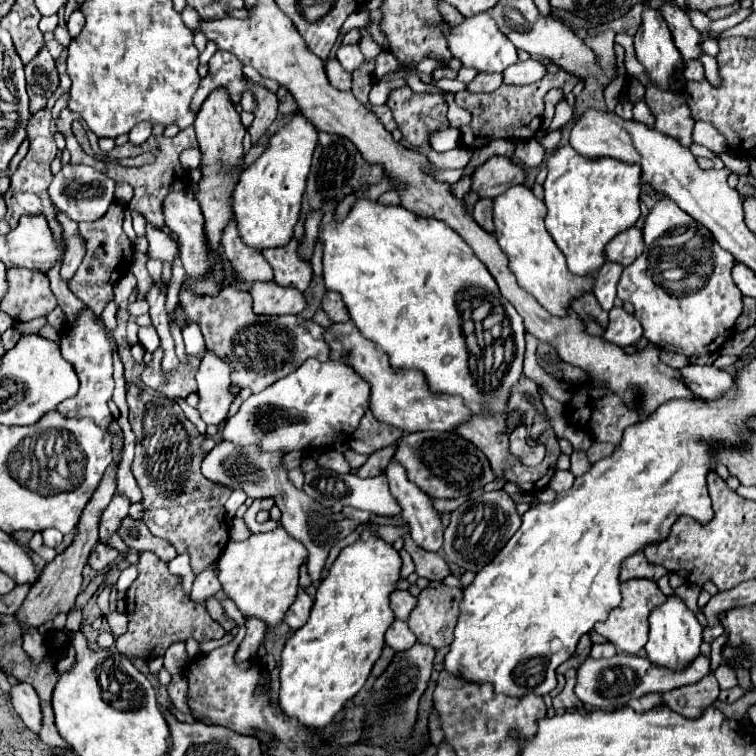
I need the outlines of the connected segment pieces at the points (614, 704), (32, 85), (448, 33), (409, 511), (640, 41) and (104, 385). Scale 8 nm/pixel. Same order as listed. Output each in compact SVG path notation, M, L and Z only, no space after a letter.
M616 654L614 658L602 658L602 660L586 658L584 664L578 668L576 696L589 708L616 710L626 706L632 698L640 698L650 692L662 694L680 686L696 684L700 678L708 674L708 670L710 670L710 660L704 656L698 656L696 664L692 664L692 668L686 668L684 672L668 672L666 668L660 668L652 664L648 658L642 658L636 654Z
M46 46L40 50L40 56L36 56L36 60L26 64L26 82L30 96L30 114L36 114L46 106L48 98L58 88L58 72Z
M480 14L480 16L472 16L462 20L458 26L442 26L436 24L448 42L448 50L452 52L454 58L458 58L462 62L462 66L466 68L474 68L478 72L504 72L508 66L518 62L518 54L516 54L516 46L510 44L510 40L500 32L500 28L496 26L494 18L490 14Z
M390 460L386 466L386 476L390 482L390 492L402 504L402 518L410 524L410 538L428 552L438 552L442 548L444 526L438 512L432 508L430 498L416 488L406 476L406 470Z
M644 8L640 30L634 36L634 48L638 62L646 68L648 76L658 88L670 88L672 72L684 62L674 46L672 34L660 10Z
M84 308L72 324L66 324L62 330L60 342L62 356L74 366L80 378L80 390L74 398L64 400L58 406L58 412L68 418L92 418L102 430L106 430L112 422L108 400L112 398L114 380L112 380L112 342L106 334L106 326L100 316L96 316L90 308Z

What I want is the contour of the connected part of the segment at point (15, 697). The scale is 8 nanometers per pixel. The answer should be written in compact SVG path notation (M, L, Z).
M22 682L18 686L12 686L10 698L12 698L14 710L20 714L22 722L28 726L28 730L38 734L42 728L42 710L40 710L40 698L38 698L36 690L30 684Z

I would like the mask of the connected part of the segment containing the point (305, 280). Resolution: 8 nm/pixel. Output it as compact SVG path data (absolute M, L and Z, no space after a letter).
M294 238L284 248L268 248L262 252L274 268L274 282L278 286L292 286L304 292L312 280L312 266L298 258L298 240Z

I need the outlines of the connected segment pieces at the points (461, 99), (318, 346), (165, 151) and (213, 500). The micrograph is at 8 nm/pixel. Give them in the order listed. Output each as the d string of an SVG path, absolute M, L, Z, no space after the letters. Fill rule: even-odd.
M546 72L542 80L528 84L528 86L506 86L502 84L498 90L490 94L470 94L470 92L456 92L454 102L468 112L472 112L472 122L468 126L460 128L460 142L464 148L476 150L486 146L492 140L504 138L504 140L530 140L534 134L542 128L542 112L544 112L544 96L552 88L560 88L564 94L572 92L572 88L578 84L576 76L568 76L568 72Z
M226 286L220 296L192 296L192 292L180 290L180 304L184 306L190 322L202 326L206 348L216 352L232 368L234 386L262 392L296 370L304 360L318 358L326 362L330 356L322 326L312 320L302 320L300 316L256 316L252 312L250 294L236 292L232 286Z
M186 128L186 130L182 130L180 134L176 134L174 138L150 136L150 138L148 138L144 144L140 144L140 146L132 146L132 144L130 144L130 152L138 152L138 154L150 152L150 154L154 154L154 158L156 158L152 164L144 164L144 166L140 166L140 168L122 168L120 164L114 164L114 162L102 164L102 162L98 162L98 160L86 156L86 154L80 150L80 146L76 146L76 150L74 150L74 154L72 154L72 162L106 168L106 170L110 172L110 178L114 178L116 182L122 182L122 180L130 182L130 184L134 186L134 198L132 198L132 202L130 202L128 208L140 212L148 222L162 222L162 224L164 224L162 202L164 202L164 196L166 196L168 192L174 192L174 190L180 190L180 188L182 188L182 186L178 186L178 176L180 176L180 180L182 180L182 174L178 174L178 172L184 172L184 168L178 164L178 156L180 156L180 152L182 152L184 148L190 148L190 146L198 146L194 128Z
M132 386L128 390L128 408L130 408L130 426L136 434L136 458L132 464L134 478L142 490L142 506L144 506L144 524L150 528L150 532L162 540L168 540L178 554L188 552L192 560L194 574L200 574L202 570L210 568L214 560L220 558L224 546L228 544L228 524L226 524L226 510L224 502L230 496L228 488L222 488L218 484L212 484L206 480L200 472L200 464L208 452L202 450L204 436L196 430L196 426L184 416L178 402L146 394L144 390Z

